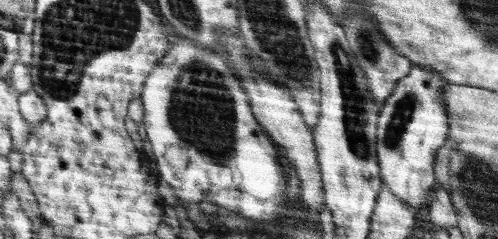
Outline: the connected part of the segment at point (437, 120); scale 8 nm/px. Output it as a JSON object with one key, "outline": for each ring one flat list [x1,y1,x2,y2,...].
{"outline":[[411,65,409,73,401,78,384,101,377,120,377,157,380,165,380,179,392,195,402,199,412,207,417,218,423,215,431,202,434,185,434,159,438,148,448,144,448,115,443,103,443,88,448,84,437,72,426,70,421,66]]}

